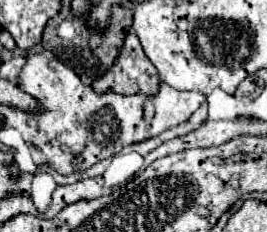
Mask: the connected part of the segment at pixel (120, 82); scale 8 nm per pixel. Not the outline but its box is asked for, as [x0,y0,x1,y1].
[92,31,158,95]

